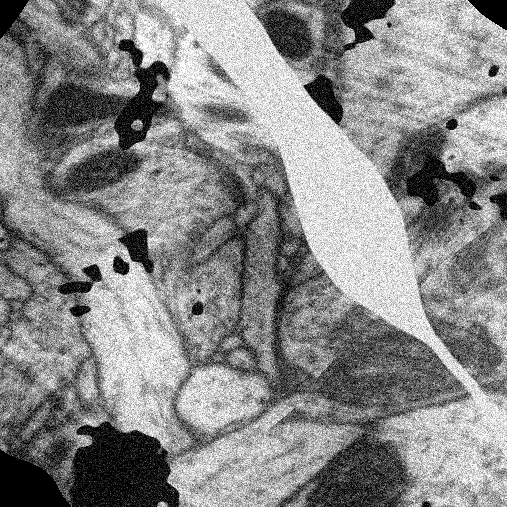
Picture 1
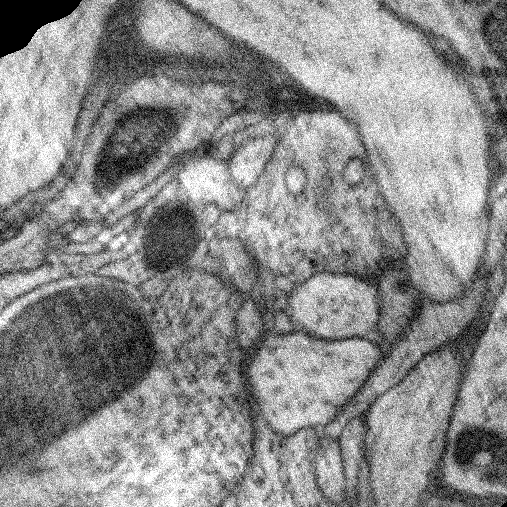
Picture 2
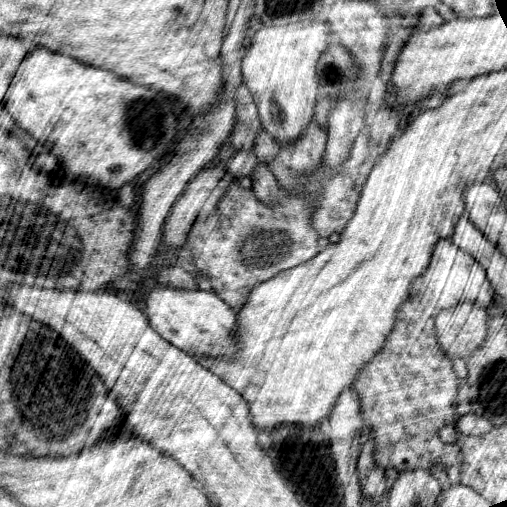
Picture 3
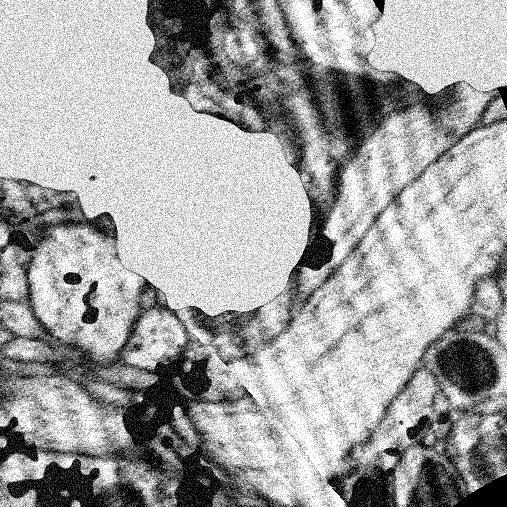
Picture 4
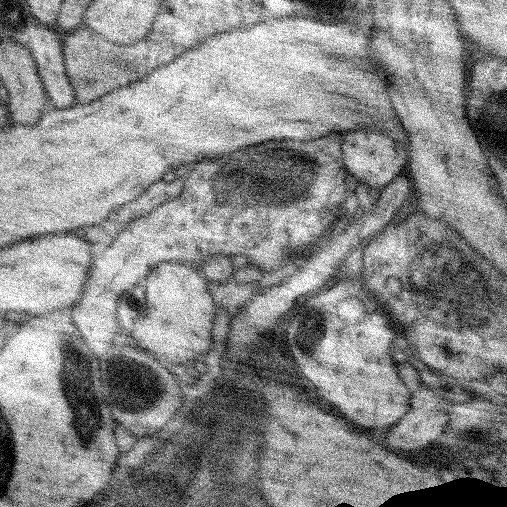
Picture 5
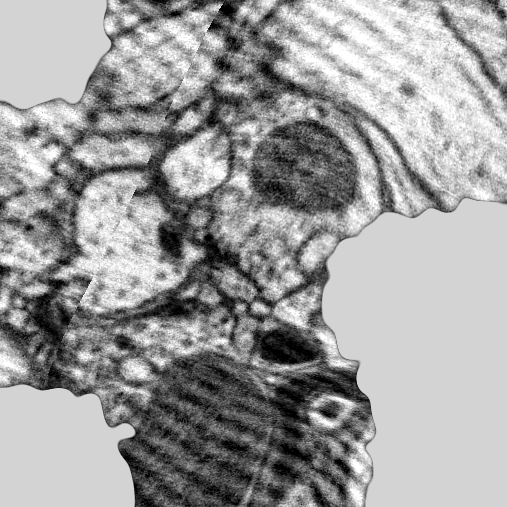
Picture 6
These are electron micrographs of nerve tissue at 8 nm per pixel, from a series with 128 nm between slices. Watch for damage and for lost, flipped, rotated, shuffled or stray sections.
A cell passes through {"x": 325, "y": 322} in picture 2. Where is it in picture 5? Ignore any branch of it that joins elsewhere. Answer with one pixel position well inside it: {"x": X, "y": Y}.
{"x": 372, "y": 158}

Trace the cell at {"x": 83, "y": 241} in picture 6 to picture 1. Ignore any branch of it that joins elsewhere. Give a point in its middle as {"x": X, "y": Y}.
{"x": 497, "y": 133}

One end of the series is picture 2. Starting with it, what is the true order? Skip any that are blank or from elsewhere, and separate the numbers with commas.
2, 4, 6, 5, 3, 1

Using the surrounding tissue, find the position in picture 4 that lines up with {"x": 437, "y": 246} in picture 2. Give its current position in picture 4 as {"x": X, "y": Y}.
{"x": 198, "y": 421}

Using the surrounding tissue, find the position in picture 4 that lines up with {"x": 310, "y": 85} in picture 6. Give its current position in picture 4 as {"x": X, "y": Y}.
{"x": 248, "y": 367}

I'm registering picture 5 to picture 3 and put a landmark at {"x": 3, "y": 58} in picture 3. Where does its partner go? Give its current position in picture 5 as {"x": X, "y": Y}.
{"x": 398, "y": 440}

